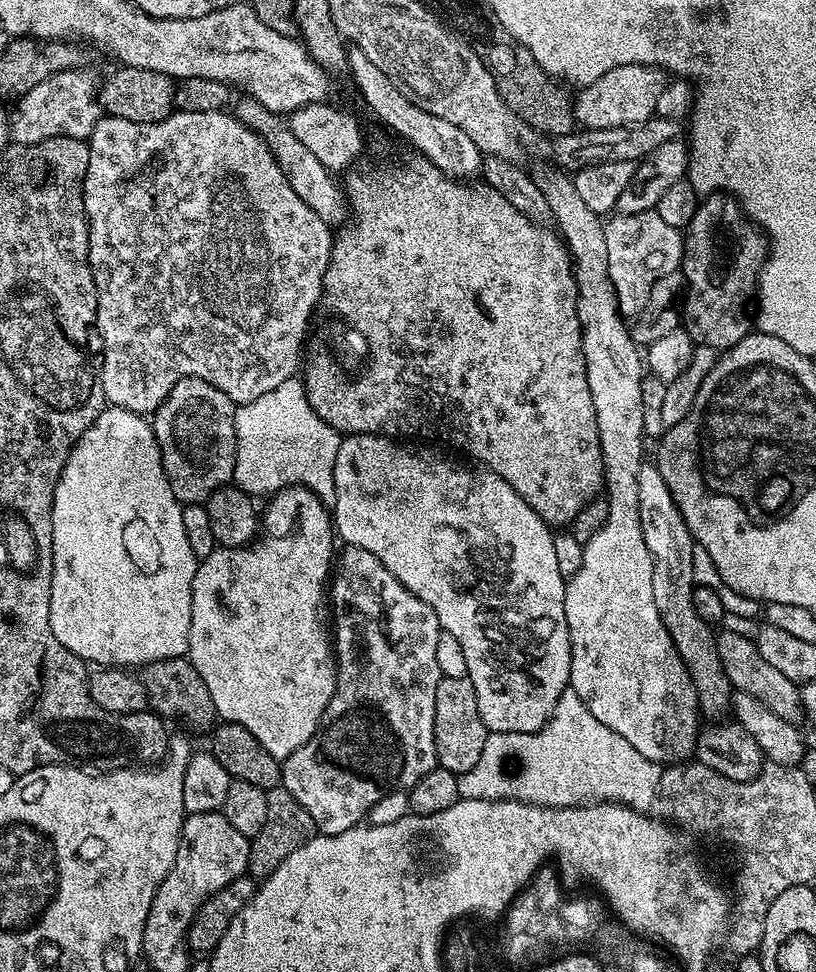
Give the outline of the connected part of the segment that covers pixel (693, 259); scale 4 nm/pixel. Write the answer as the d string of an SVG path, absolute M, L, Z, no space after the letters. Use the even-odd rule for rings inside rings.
M714 192L701 199L686 229L682 265L682 280L686 285L682 326L690 334L693 345L723 350L750 335L750 305L760 283L760 271L767 261L768 249L763 231L740 207L735 196Z

